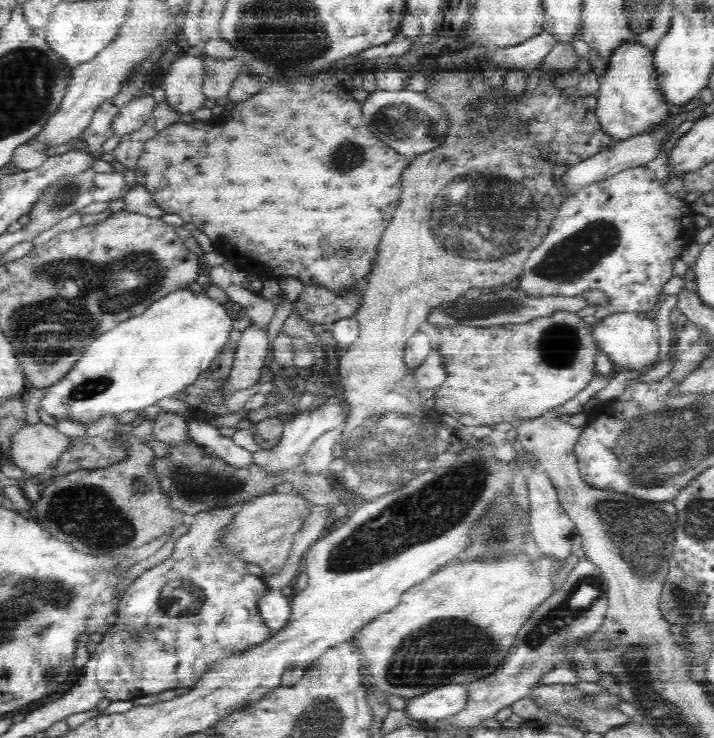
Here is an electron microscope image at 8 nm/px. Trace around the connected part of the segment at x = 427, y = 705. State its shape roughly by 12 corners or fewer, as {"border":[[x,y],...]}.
{"border":[[469,682],[448,683],[407,701],[412,720],[462,710]]}

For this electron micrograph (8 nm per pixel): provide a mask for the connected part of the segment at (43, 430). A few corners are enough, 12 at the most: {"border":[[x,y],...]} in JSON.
{"border":[[48,419],[10,436],[7,460],[31,476],[51,466],[68,437]]}

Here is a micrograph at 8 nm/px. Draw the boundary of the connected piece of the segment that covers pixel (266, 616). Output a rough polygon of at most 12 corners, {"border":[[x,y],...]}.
{"border":[[267,587],[257,609],[267,627],[279,629],[288,618],[291,597]]}

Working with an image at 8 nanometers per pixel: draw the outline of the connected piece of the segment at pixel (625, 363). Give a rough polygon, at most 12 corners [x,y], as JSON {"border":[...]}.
{"border":[[611,311],[591,324],[599,354],[623,369],[657,358],[658,326],[645,313]]}

